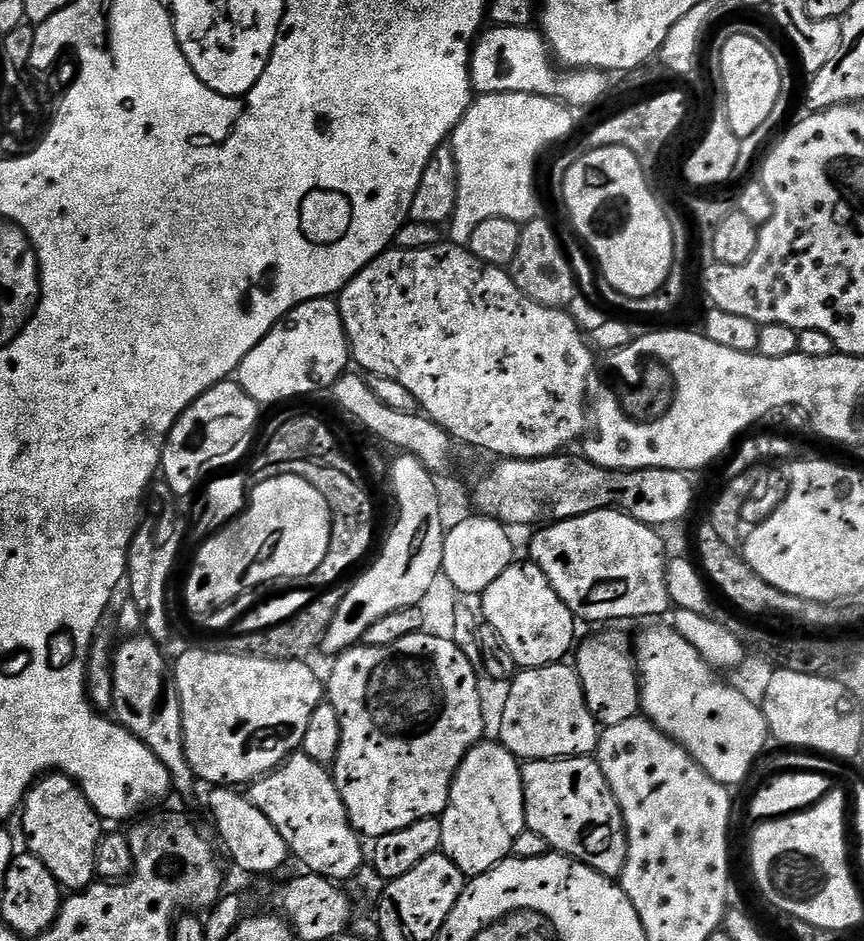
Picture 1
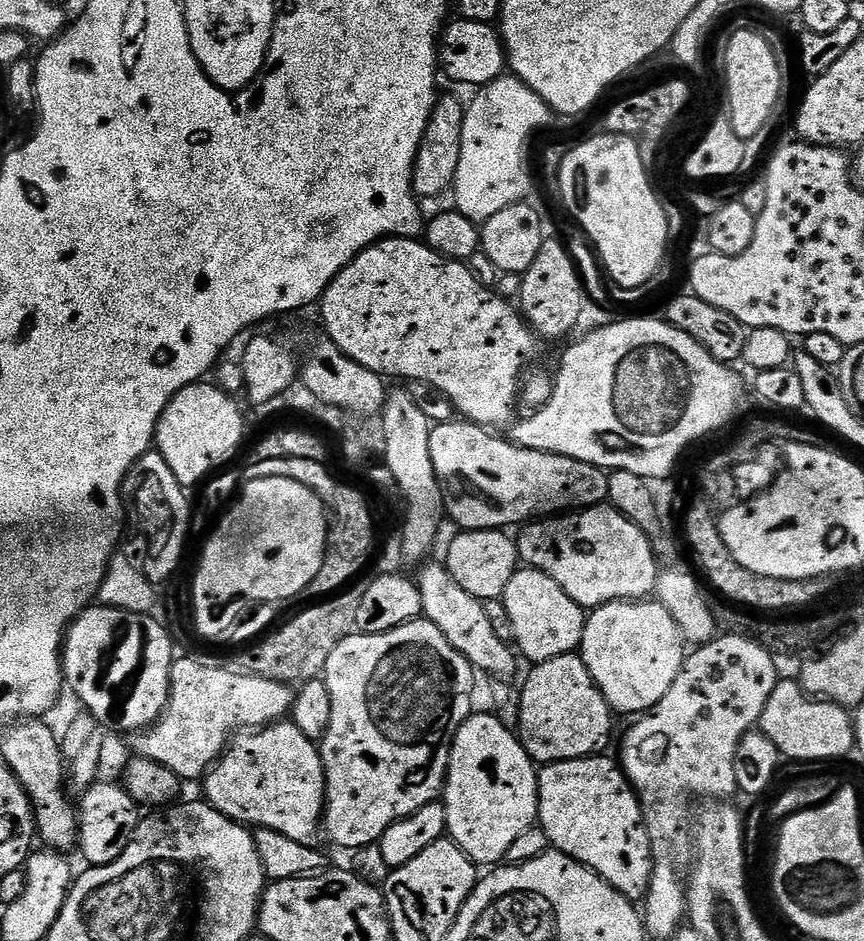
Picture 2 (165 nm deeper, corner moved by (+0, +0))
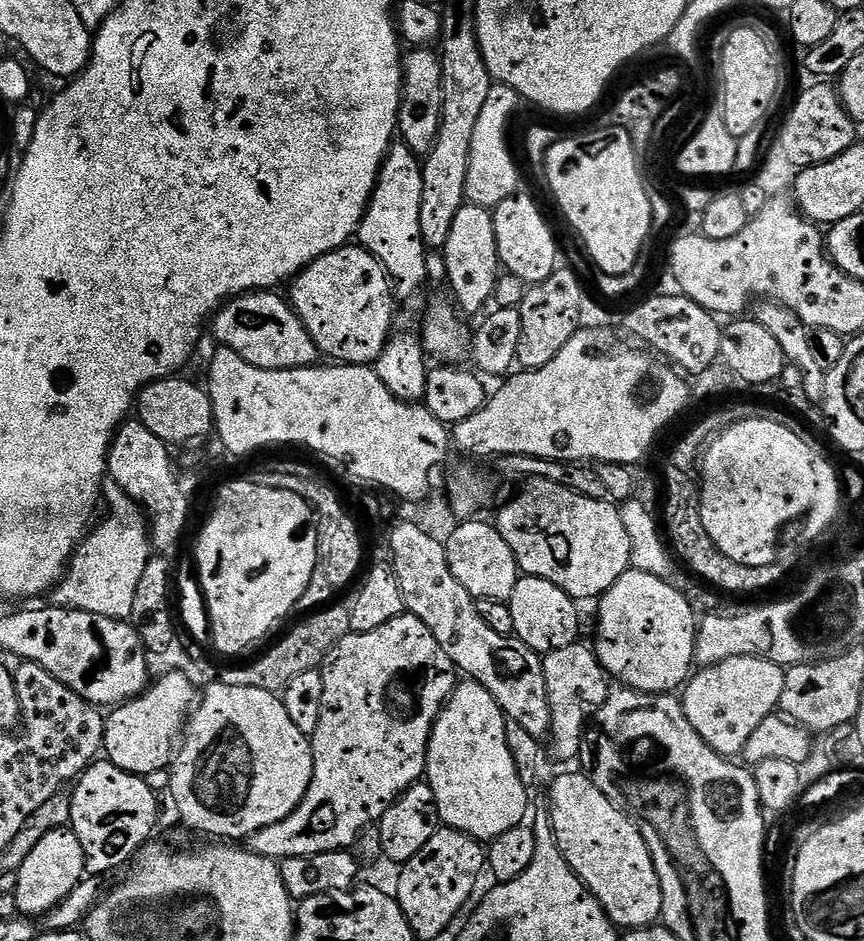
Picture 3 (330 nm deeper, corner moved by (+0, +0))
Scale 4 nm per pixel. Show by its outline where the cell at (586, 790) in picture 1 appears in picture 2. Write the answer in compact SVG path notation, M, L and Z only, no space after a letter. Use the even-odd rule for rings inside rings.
M608 754L563 760L557 764L545 764L539 769L536 777L540 803L538 827L544 831L549 845L555 851L577 860L591 872L597 872L609 886L628 900L640 902L648 893L652 877L652 843L648 837L648 827L644 825L644 810L640 806L636 789L628 783L617 761L604 755Z

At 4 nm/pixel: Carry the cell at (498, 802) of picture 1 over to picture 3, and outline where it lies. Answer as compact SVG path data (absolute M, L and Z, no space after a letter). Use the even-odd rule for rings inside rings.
M475 680L457 683L452 697L440 711L428 743L426 783L438 798L438 814L449 828L456 828L481 842L497 840L506 830L525 823L529 789L522 782L506 742L508 720L498 702Z

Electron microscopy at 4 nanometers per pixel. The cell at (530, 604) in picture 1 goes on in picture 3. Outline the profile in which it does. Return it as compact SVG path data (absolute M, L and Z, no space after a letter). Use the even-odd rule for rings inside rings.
M521 575L507 604L510 606L510 615L514 617L514 635L526 642L530 650L547 654L562 650L562 646L570 646L581 639L577 601L546 578Z

